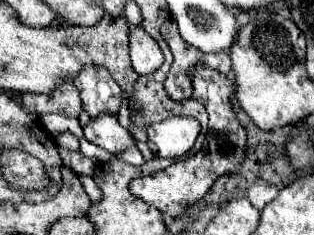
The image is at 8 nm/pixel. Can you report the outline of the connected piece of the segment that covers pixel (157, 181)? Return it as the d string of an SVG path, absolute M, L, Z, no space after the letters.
M200 65L194 69L192 85L194 85L192 97L200 101L210 113L210 131L206 135L206 151L200 151L192 159L180 159L172 163L168 169L152 173L146 179L132 179L130 183L130 193L134 197L158 207L168 217L180 217L188 207L192 207L196 201L200 201L206 195L206 191L212 187L212 183L218 177L226 173L234 173L246 159L246 145L248 145L246 127L238 121L230 103L230 95L234 95L234 83L222 73L216 73Z

